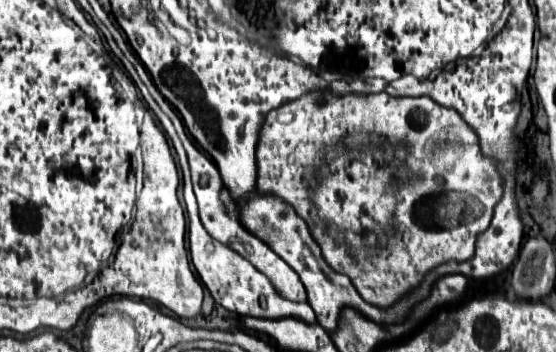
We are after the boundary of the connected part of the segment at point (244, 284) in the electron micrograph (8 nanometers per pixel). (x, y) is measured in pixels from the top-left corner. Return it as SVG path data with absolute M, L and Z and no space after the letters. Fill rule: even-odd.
M144 95L144 101L148 103L148 107L154 111L154 115L158 117L162 129L166 131L166 135L172 139L176 155L178 155L178 163L182 169L182 181L184 181L184 203L186 203L186 213L188 213L188 239L190 239L190 257L192 263L196 267L196 273L200 277L200 281L208 287L210 295L214 297L216 303L220 303L222 307L226 307L232 313L238 315L248 315L248 317L260 317L260 319L284 319L284 317L296 317L304 323L316 323L316 315L312 311L312 307L308 303L296 303L296 301L288 301L282 299L272 283L256 269L252 267L252 263L248 263L248 259L244 259L242 255L238 255L236 251L232 251L230 247L222 245L220 241L212 239L208 235L208 231L204 229L204 225L200 223L198 217L198 205L196 205L196 197L192 191L192 183L190 183L190 169L188 169L188 161L186 161L186 151L174 131L172 121L162 113L162 109L156 105L156 101L150 95Z

